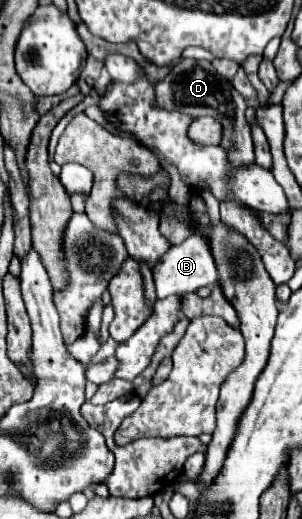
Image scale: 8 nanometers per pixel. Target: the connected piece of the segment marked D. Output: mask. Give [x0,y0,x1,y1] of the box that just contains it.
[155,59,253,165]

